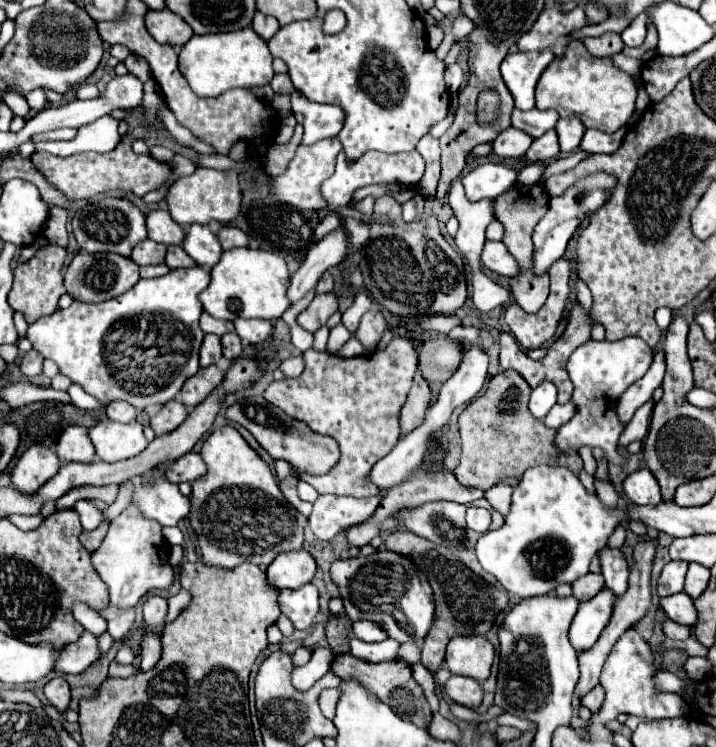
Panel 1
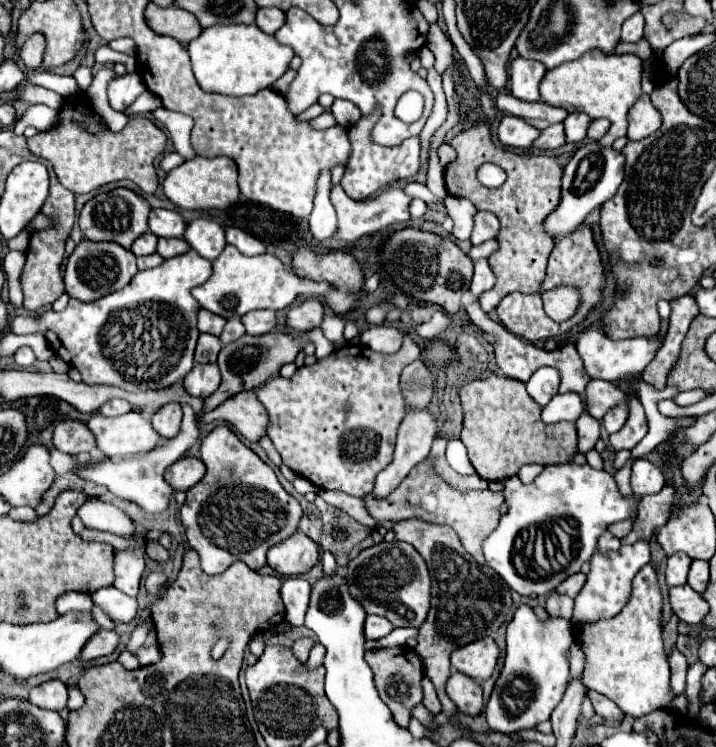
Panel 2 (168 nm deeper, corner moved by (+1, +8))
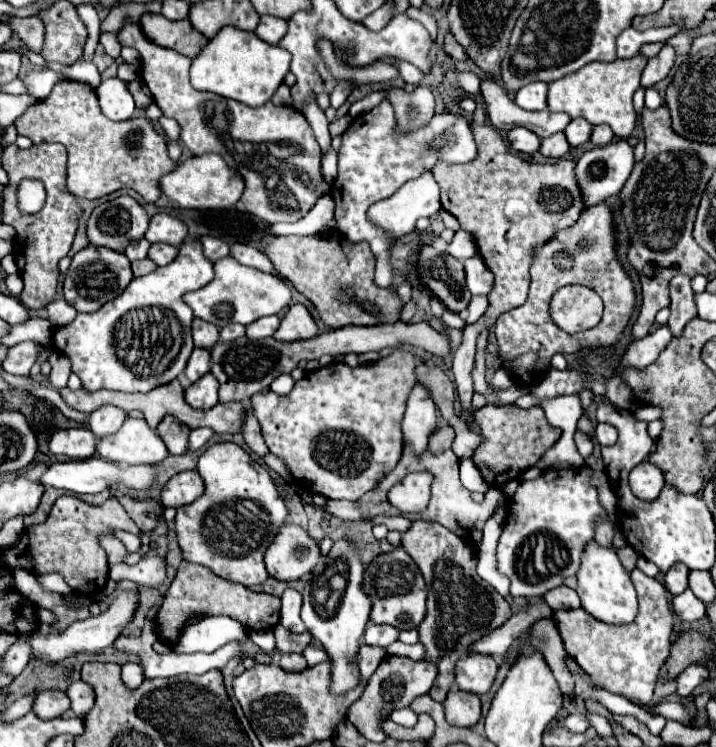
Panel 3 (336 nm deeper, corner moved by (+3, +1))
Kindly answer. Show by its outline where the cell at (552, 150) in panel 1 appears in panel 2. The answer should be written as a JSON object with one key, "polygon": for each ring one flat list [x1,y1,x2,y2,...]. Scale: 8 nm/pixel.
{"polygon":[[556,123,556,125,550,125,548,129,544,129,540,133,540,137,534,141,534,147,538,149,560,149,562,145,566,143,566,135,564,135,564,125,562,123]]}

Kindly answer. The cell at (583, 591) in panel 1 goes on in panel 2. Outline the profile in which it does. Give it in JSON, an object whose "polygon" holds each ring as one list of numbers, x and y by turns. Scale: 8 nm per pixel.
{"polygon":[[576,573,576,575,568,577,564,583,560,583,560,585,556,587,556,593,564,593,564,595,568,595,568,597,574,599,574,597,580,593,580,589,582,589,584,579,586,579,584,573]]}

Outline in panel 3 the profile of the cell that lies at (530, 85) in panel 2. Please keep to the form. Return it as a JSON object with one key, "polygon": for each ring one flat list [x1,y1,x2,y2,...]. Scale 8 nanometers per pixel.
{"polygon":[[530,82,518,94,514,94,514,102,524,110,544,110,546,108,546,82]]}

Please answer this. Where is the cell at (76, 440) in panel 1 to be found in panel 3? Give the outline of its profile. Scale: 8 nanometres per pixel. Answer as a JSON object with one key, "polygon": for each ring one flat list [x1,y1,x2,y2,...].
{"polygon":[[88,428,58,430,50,440,50,452,64,460,86,460,96,454,96,436]]}

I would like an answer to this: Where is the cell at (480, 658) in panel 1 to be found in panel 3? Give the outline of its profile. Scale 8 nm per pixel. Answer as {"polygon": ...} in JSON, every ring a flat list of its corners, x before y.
{"polygon":[[470,654,462,660,458,660,456,666,456,684,460,690,484,694,490,690,494,676,496,676,498,664,492,656,486,654]]}

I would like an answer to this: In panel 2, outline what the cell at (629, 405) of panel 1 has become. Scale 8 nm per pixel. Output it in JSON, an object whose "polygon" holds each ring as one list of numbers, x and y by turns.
{"polygon":[[620,405,620,407,614,407,612,411,608,411,606,415,604,415,604,419,602,419,602,425,604,425,604,429,612,435,612,433,616,433,616,431,620,431,622,427,624,427,624,423,626,423,626,415,628,411,626,411,626,407,624,405]]}

